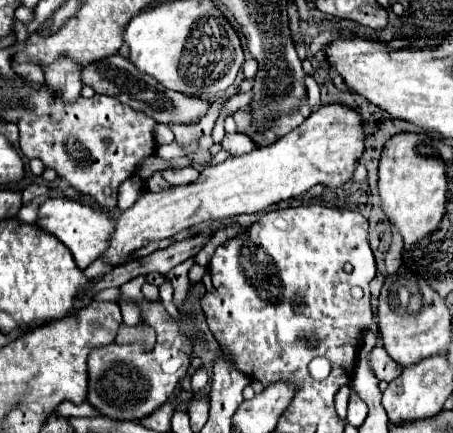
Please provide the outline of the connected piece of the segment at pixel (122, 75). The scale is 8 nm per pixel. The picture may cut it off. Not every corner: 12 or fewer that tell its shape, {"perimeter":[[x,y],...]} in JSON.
{"perimeter":[[120,55],[82,81],[158,123],[202,119],[210,105],[164,89]]}

